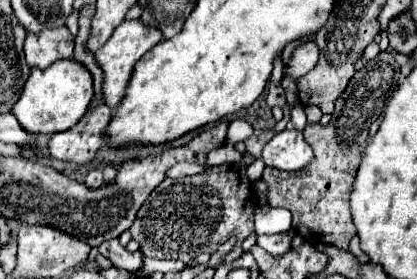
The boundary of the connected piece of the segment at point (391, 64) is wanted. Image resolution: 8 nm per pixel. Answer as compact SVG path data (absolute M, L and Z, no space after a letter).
M379 53L375 59L353 75L343 95L335 101L335 113L327 127L315 123L307 125L305 141L311 145L315 159L299 171L287 173L267 167L263 179L269 185L269 205L285 207L293 213L293 229L309 243L325 243L347 249L351 237L355 235L355 225L351 225L349 213L349 193L353 189L355 171L361 163L363 149L369 139L369 125L381 115L389 95L397 89L397 79L401 79L399 63L391 53Z

